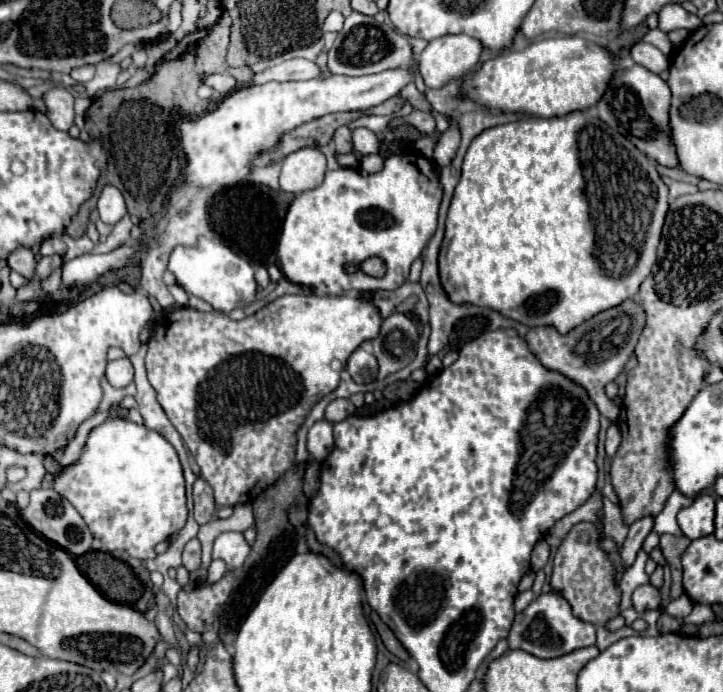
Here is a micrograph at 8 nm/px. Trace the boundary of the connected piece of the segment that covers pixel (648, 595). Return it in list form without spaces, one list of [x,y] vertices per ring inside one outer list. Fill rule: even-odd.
[[[644,584],[644,586],[638,586],[632,594],[632,602],[634,602],[634,608],[638,612],[644,612],[644,610],[658,610],[660,608],[660,588],[652,586],[652,584]]]

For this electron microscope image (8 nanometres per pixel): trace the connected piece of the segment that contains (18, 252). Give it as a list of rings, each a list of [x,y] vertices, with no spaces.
[[[18,246],[18,248],[8,256],[8,266],[10,266],[12,270],[16,270],[18,274],[22,274],[22,276],[32,276],[32,274],[34,274],[34,266],[36,266],[32,248],[22,248],[22,246]]]

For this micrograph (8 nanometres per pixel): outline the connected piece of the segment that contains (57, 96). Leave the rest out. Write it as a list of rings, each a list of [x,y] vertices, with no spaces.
[[[50,88],[44,94],[44,102],[48,106],[48,120],[54,128],[68,132],[74,124],[74,96],[64,88]]]

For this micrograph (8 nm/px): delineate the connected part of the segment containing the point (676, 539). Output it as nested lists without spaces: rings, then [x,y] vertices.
[[[672,534],[660,536],[660,548],[662,548],[662,552],[664,552],[664,556],[666,556],[666,560],[674,572],[682,574],[680,556],[688,546],[690,546],[690,540],[686,536],[672,536]]]

